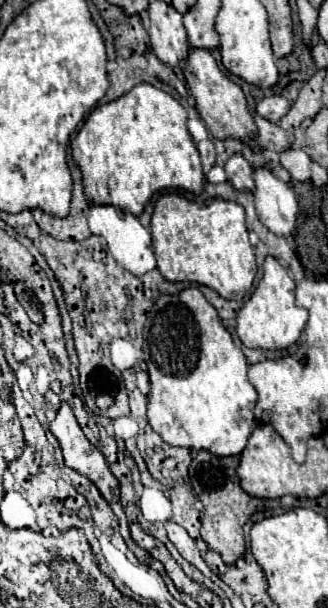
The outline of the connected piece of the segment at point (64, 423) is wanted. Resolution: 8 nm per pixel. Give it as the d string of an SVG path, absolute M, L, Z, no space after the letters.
M63 402L61 404L61 408L59 408L59 412L57 412L57 416L55 416L55 420L49 424L49 430L55 434L55 438L59 440L59 444L61 444L61 450L63 450L63 458L65 458L65 464L69 466L69 468L73 468L75 472L79 472L79 474L83 474L83 476L87 476L97 488L99 488L99 492L101 492L101 496L109 502L109 506L111 506L111 510L115 512L115 516L119 518L119 532L121 532L121 536L123 536L123 540L125 540L125 544L127 544L127 548L137 556L137 560L141 562L141 564L151 564L151 556L145 552L145 550L141 550L135 542L133 542L133 538L131 538L131 534L129 534L129 526L127 526L127 518L125 518L125 512L123 512L123 508L121 508L121 504L119 504L119 482L117 482L117 478L109 472L109 468L107 468L107 462L105 462L105 458L103 458L103 454L97 454L97 450L89 444L89 440L85 438L85 434L83 434L83 430L79 428L79 424L77 424L77 420L75 420L75 416L73 416L73 410L69 408L69 404L67 402Z

